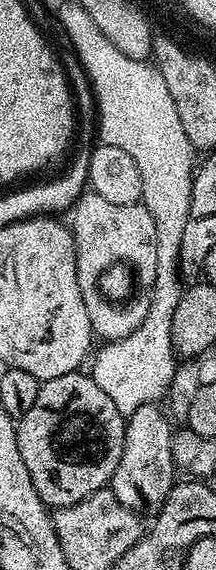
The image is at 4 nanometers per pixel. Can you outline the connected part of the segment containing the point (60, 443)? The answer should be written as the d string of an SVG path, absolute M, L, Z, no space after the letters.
M81 370L64 373L64 377L52 377L42 383L40 393L36 393L36 401L32 409L17 420L18 448L24 465L28 465L28 477L32 477L32 485L47 508L57 509L76 505L84 501L92 493L103 490L109 484L112 473L116 473L116 465L120 465L120 457L124 457L124 441L126 440L127 416L116 409L111 400L90 373Z

